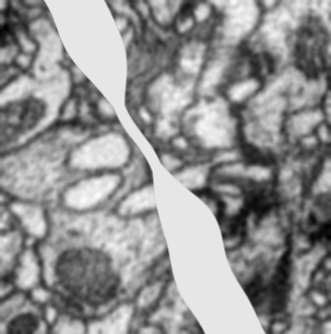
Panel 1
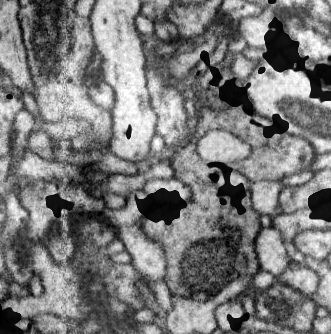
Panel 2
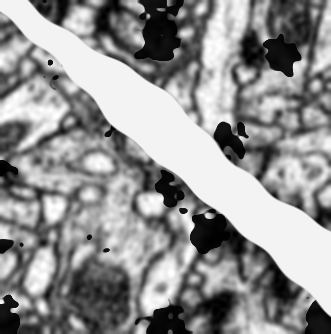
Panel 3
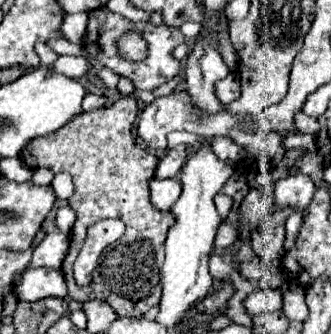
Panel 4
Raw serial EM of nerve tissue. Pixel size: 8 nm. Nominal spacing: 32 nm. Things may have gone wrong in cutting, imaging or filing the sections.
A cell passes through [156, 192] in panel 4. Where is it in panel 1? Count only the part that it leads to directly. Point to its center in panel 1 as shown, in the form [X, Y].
[189, 180]

